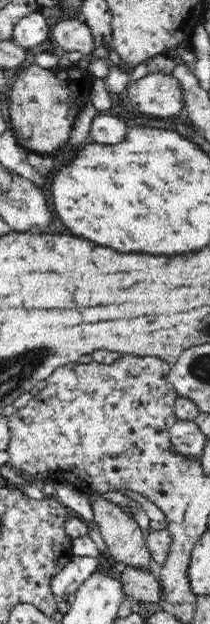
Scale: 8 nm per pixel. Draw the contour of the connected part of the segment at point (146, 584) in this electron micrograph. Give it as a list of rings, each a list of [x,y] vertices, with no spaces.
[[[128,566],[119,576],[120,582],[122,582],[122,590],[126,594],[126,598],[129,598],[131,601],[136,601],[139,603],[156,603],[157,601],[162,604],[162,588],[158,583],[158,577],[156,575],[156,569],[144,569],[144,568],[132,568]]]

